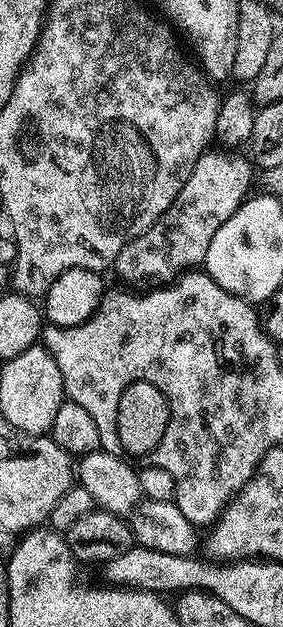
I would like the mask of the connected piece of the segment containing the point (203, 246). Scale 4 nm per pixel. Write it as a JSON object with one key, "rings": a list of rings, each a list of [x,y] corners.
{"rings":[[[210,149],[202,153],[191,177],[187,177],[183,189],[179,189],[179,197],[175,197],[173,204],[161,214],[155,225],[119,249],[115,272],[125,282],[122,284],[133,289],[157,289],[172,284],[186,269],[197,269],[204,264],[211,237],[215,237],[219,225],[223,225],[227,217],[241,208],[250,194],[249,186],[254,186],[254,164],[242,155],[223,149]]]}

